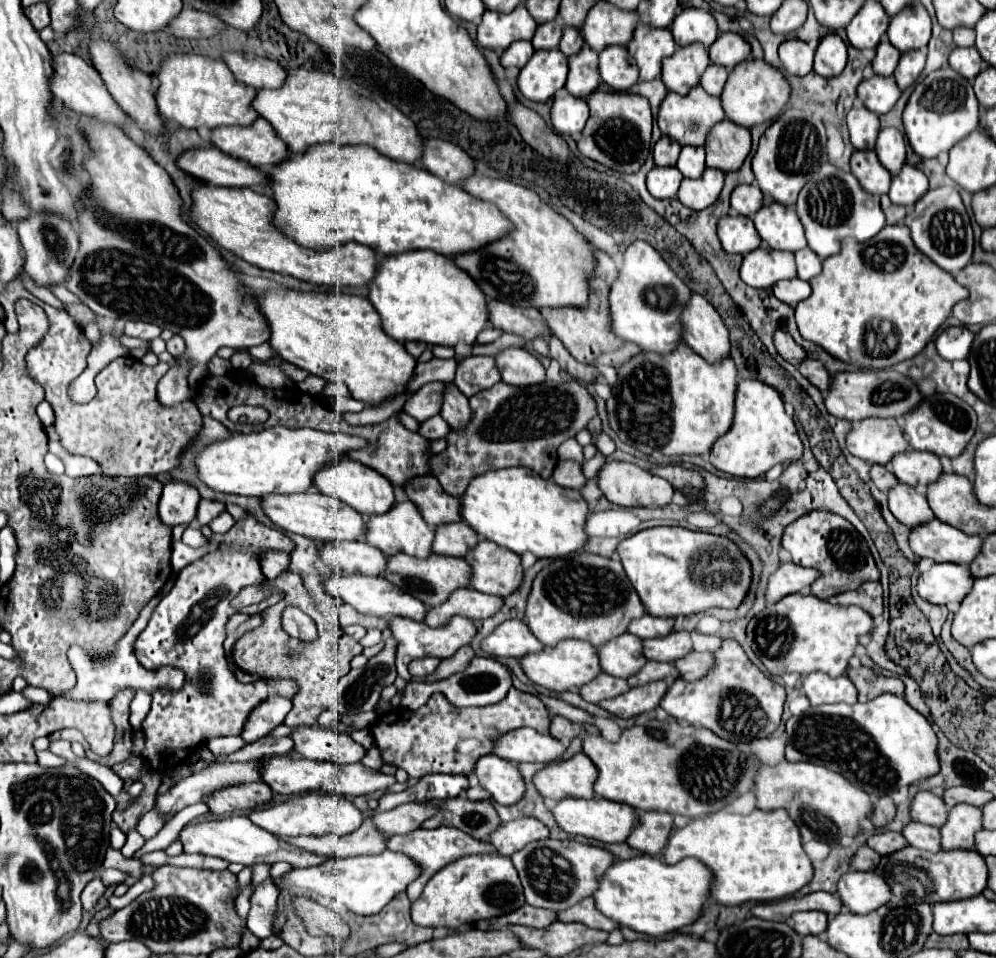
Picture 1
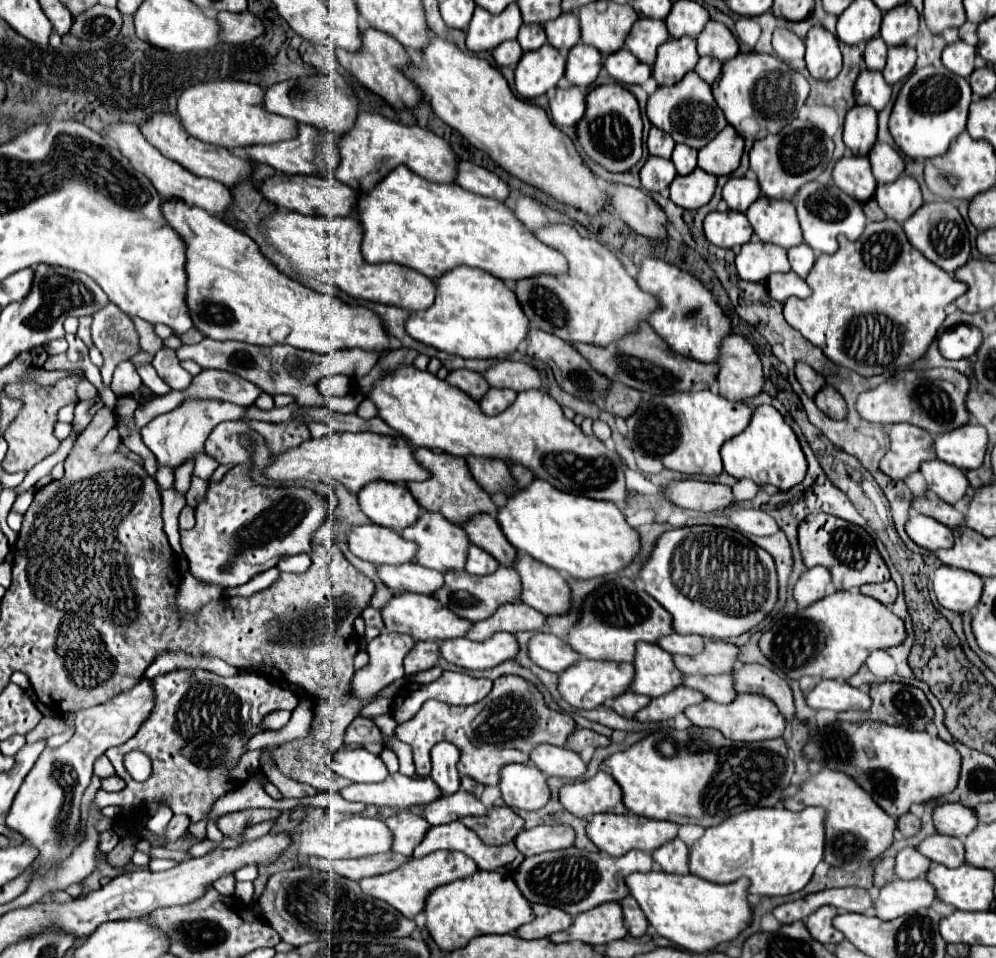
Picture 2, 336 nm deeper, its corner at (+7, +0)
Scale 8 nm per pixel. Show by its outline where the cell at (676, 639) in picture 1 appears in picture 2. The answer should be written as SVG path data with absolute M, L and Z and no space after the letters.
M707 640L703 652L695 656L673 656L681 674L723 674L731 672L737 662L737 646L725 640Z

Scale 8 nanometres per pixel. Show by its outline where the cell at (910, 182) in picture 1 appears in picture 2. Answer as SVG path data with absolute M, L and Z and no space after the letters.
M905 174L891 184L879 184L875 190L875 200L887 218L893 218L899 224L905 222L923 204L917 180Z

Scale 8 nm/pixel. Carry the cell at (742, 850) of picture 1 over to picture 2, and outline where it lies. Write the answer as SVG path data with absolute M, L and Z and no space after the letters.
M751 808L729 816L717 826L705 830L705 834L689 850L689 872L705 878L709 882L733 882L737 878L751 880L751 894L759 896L787 896L799 892L807 886L813 876L815 866L823 860L823 808L805 808L801 812L791 812L785 808Z

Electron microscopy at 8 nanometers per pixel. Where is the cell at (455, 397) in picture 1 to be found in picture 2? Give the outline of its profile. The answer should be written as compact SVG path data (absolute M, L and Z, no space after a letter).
M467 456L467 466L473 478L477 480L477 484L481 484L481 488L485 488L485 492L489 494L501 492L501 488L507 488L509 484L513 484L507 464L499 458Z

